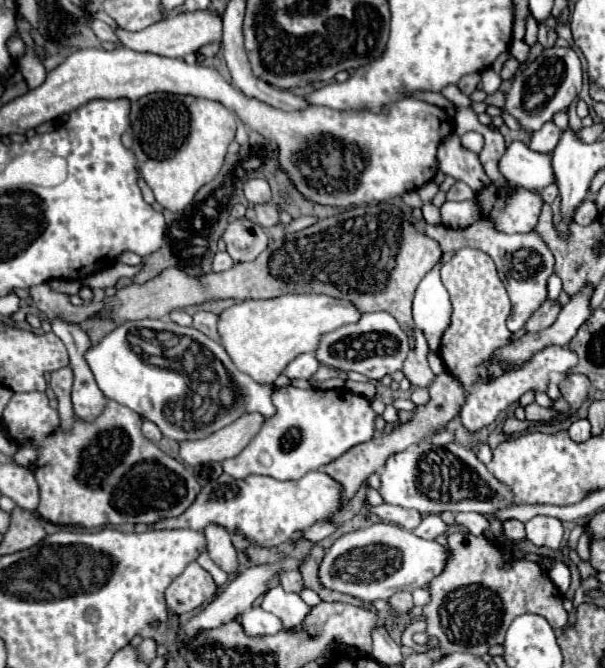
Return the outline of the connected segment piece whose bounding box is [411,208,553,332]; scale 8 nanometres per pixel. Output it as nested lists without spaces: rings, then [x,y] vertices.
[[[413,208],[411,210],[413,216],[413,226],[417,228],[417,232],[437,240],[437,244],[441,246],[443,252],[457,252],[461,248],[477,248],[485,254],[491,256],[491,260],[497,266],[497,272],[501,276],[501,282],[507,288],[507,294],[511,298],[511,316],[507,320],[507,328],[511,332],[521,330],[521,326],[527,322],[527,318],[545,302],[547,298],[547,278],[553,274],[553,254],[549,252],[549,248],[545,246],[545,242],[535,234],[535,232],[527,232],[527,234],[505,234],[501,230],[497,230],[491,220],[479,220],[467,228],[449,228],[443,224],[427,224],[421,208]]]

